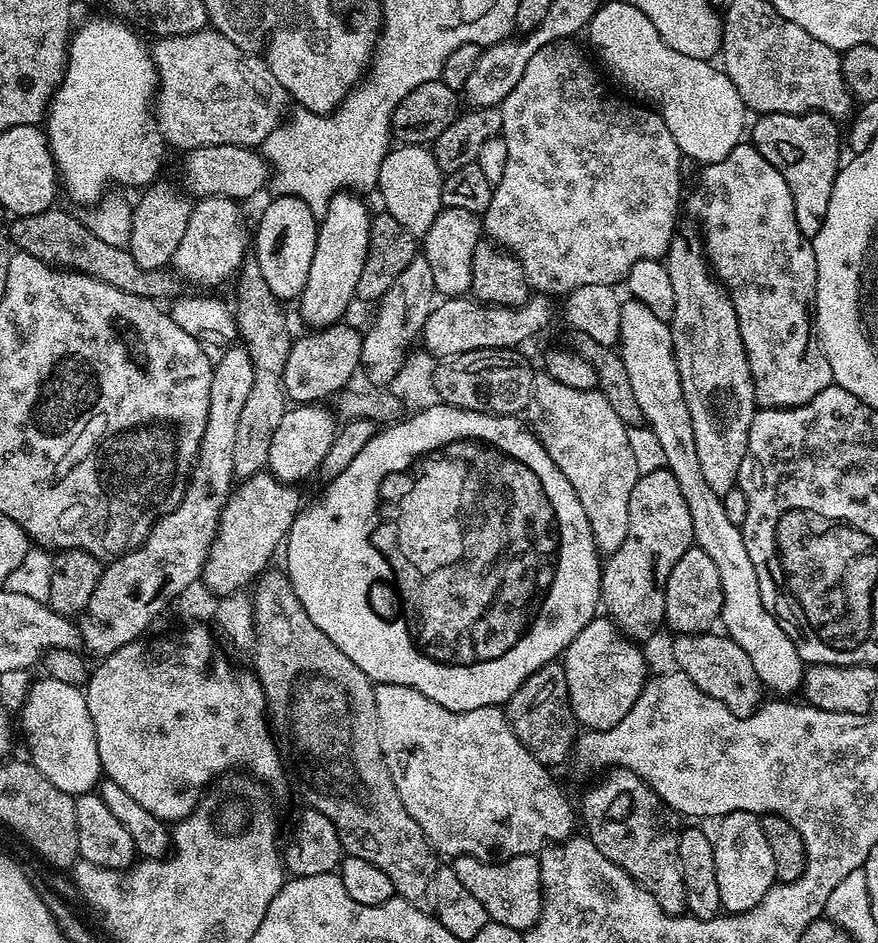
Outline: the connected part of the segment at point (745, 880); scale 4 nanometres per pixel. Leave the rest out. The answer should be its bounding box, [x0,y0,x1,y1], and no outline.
[714,812,777,913]

